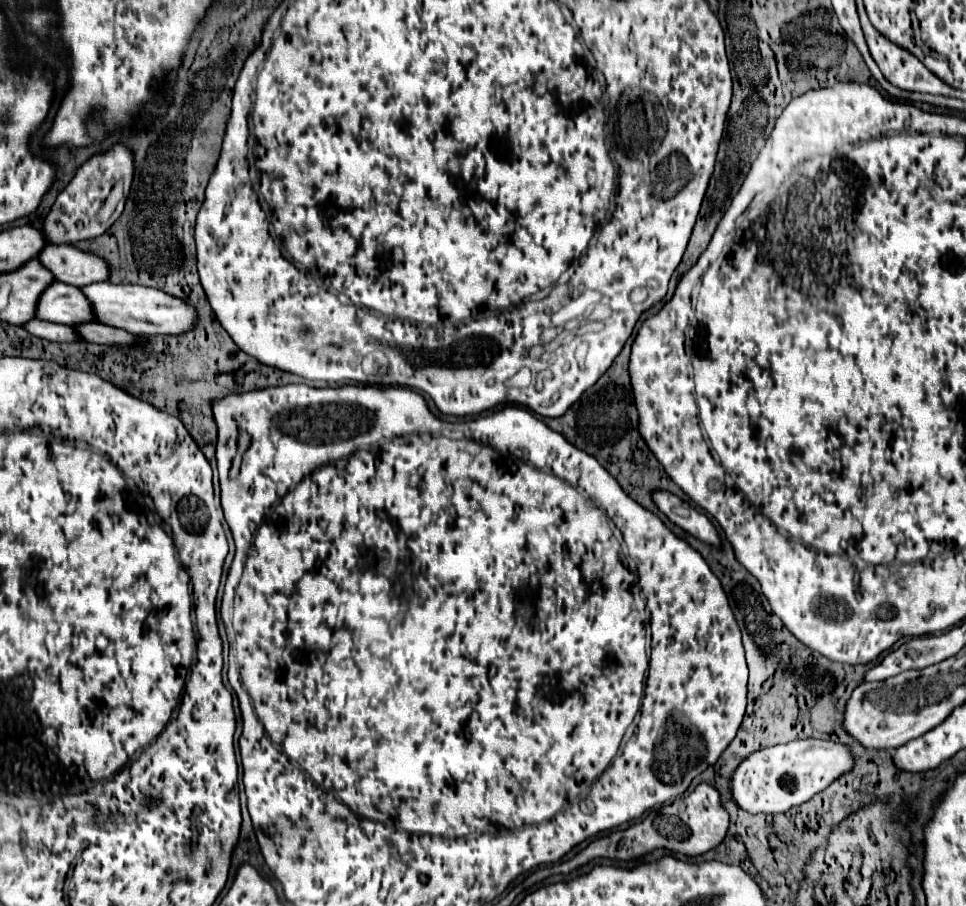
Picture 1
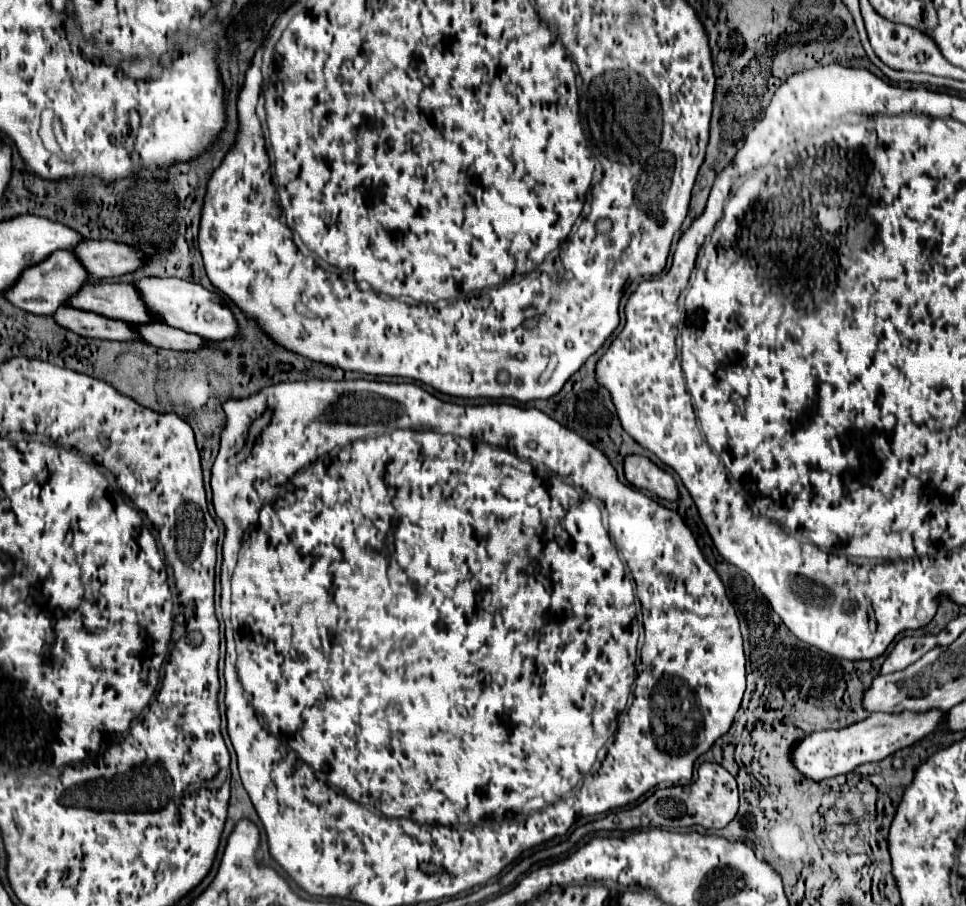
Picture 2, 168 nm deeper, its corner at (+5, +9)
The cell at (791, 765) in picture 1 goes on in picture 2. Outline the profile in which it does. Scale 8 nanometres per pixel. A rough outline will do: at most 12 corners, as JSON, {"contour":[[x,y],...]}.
{"contour":[[875,712],[793,748],[811,780],[847,774],[907,748],[947,712]]}

